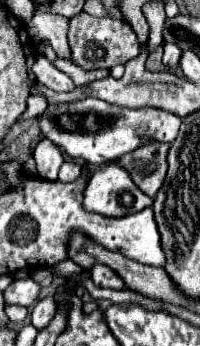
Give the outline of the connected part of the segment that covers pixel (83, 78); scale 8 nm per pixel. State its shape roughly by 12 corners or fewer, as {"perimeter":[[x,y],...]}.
{"perimeter":[[57,58],[55,66],[77,86],[109,76],[108,69],[85,71]]}

